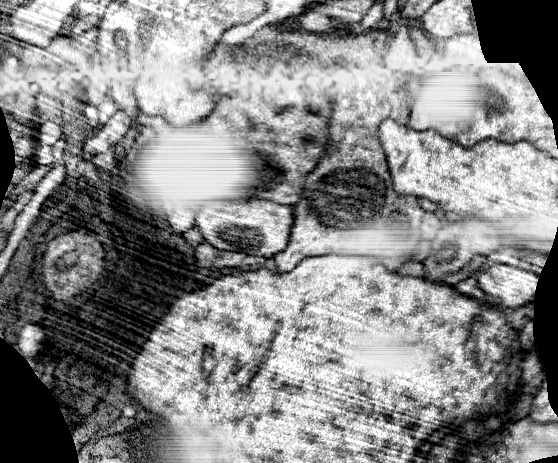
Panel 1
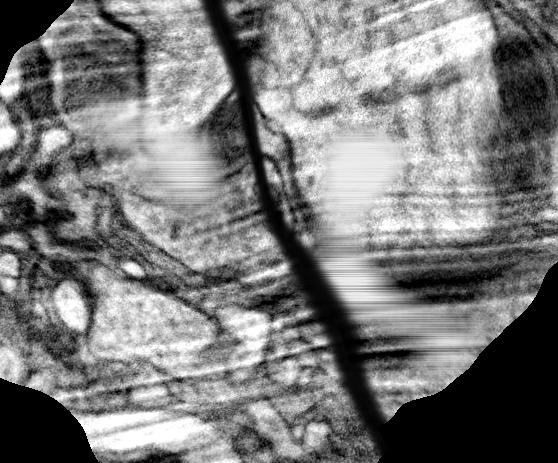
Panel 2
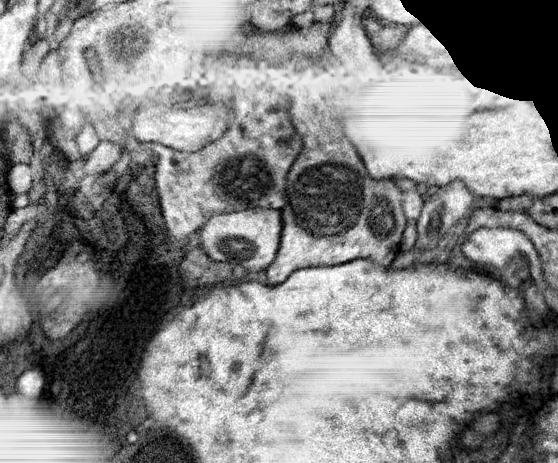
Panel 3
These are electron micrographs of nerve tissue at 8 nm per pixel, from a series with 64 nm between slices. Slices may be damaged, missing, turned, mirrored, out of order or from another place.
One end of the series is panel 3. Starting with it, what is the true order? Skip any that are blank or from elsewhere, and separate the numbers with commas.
3, 1, 2

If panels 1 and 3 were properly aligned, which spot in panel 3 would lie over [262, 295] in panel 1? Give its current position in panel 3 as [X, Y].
[253, 304]

